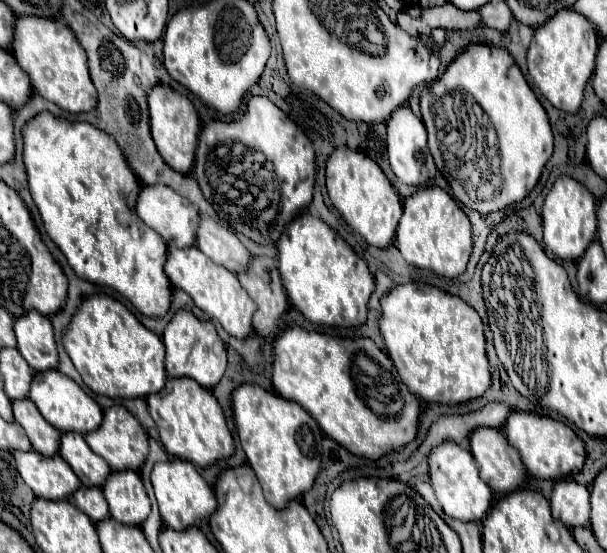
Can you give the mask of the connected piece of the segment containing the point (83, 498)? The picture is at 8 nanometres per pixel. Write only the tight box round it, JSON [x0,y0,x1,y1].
[71,487,109,521]

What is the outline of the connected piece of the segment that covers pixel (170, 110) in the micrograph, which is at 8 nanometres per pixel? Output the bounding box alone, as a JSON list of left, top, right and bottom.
[149,85,199,173]

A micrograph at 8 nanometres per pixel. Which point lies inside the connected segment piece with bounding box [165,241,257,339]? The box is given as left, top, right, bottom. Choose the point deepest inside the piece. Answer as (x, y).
(215, 290)

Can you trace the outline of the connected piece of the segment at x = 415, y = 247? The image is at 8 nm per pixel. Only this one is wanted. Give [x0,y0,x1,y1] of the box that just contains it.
[397,187,473,279]

